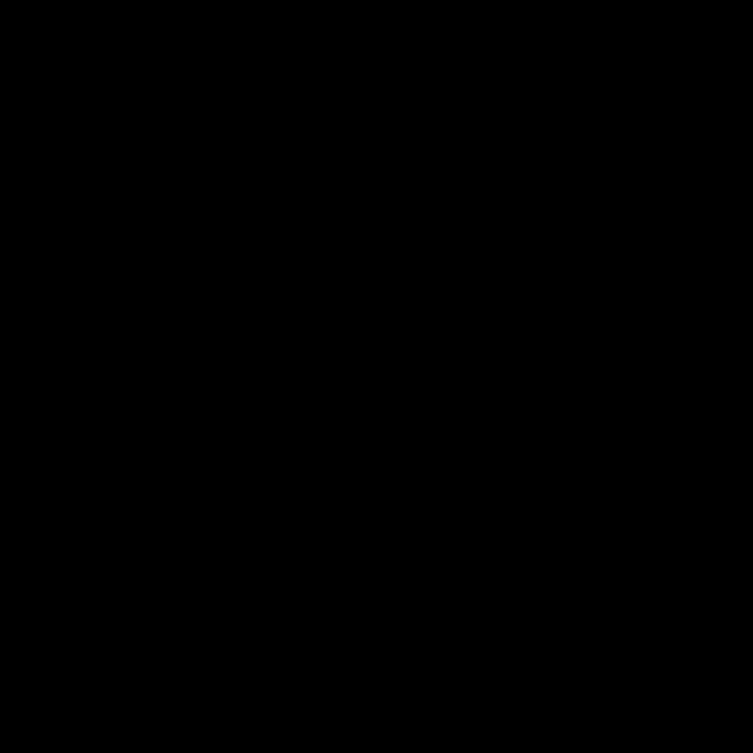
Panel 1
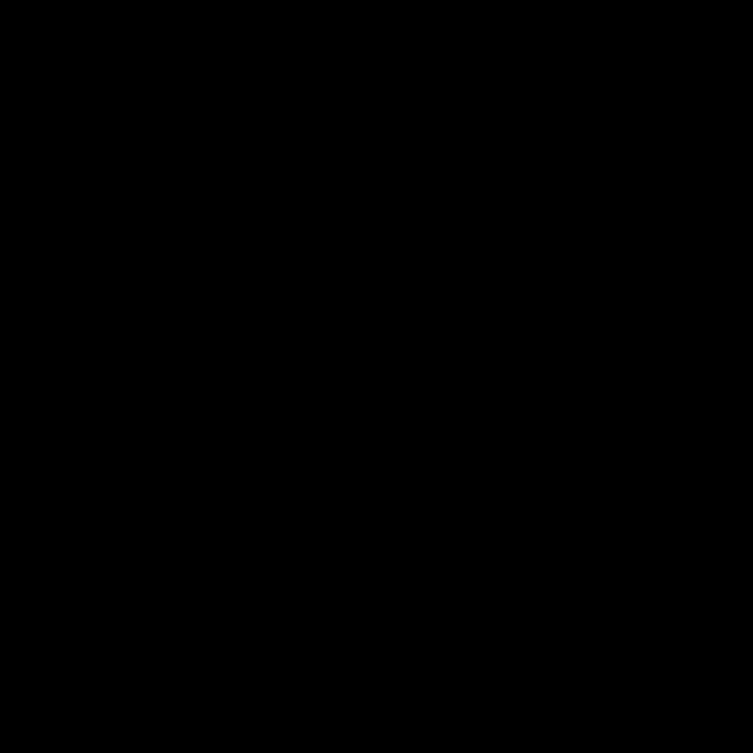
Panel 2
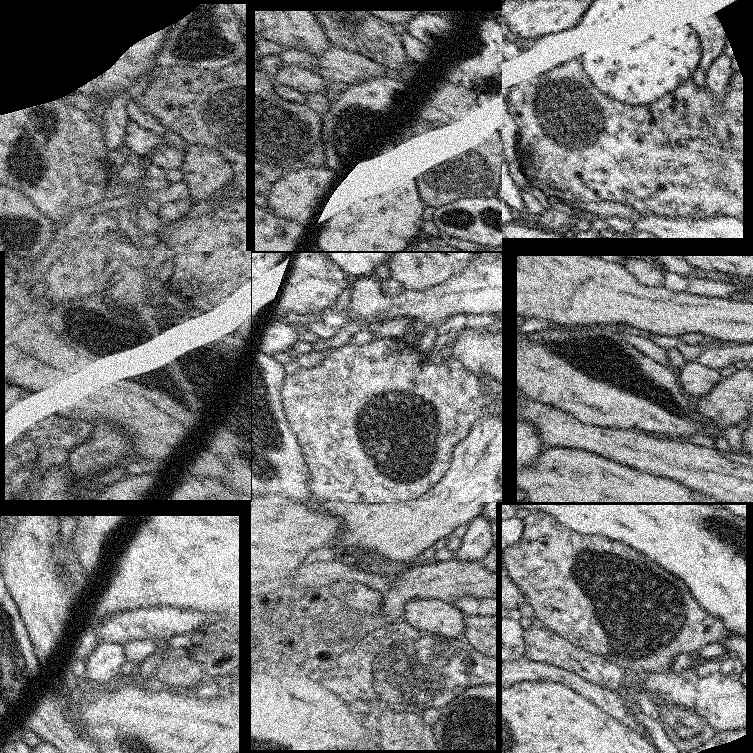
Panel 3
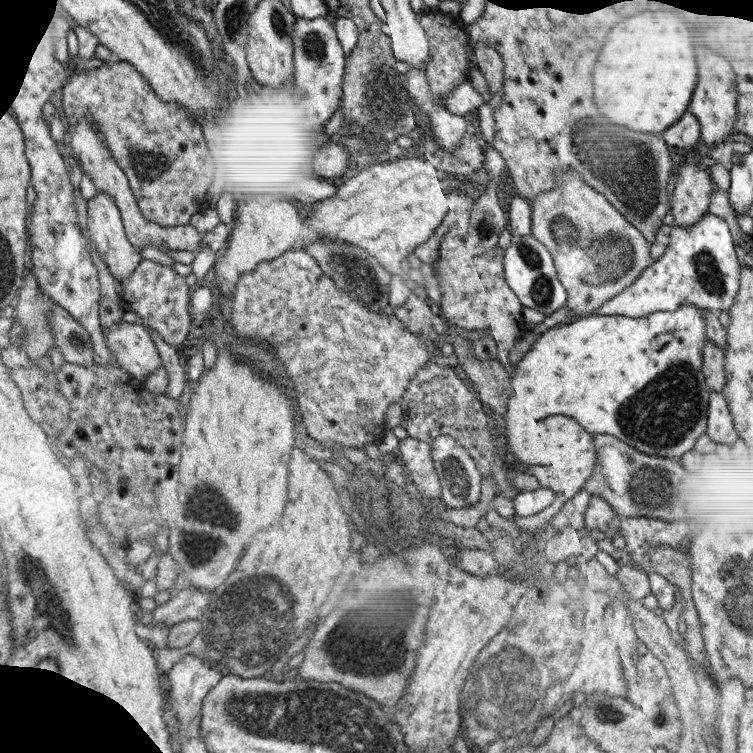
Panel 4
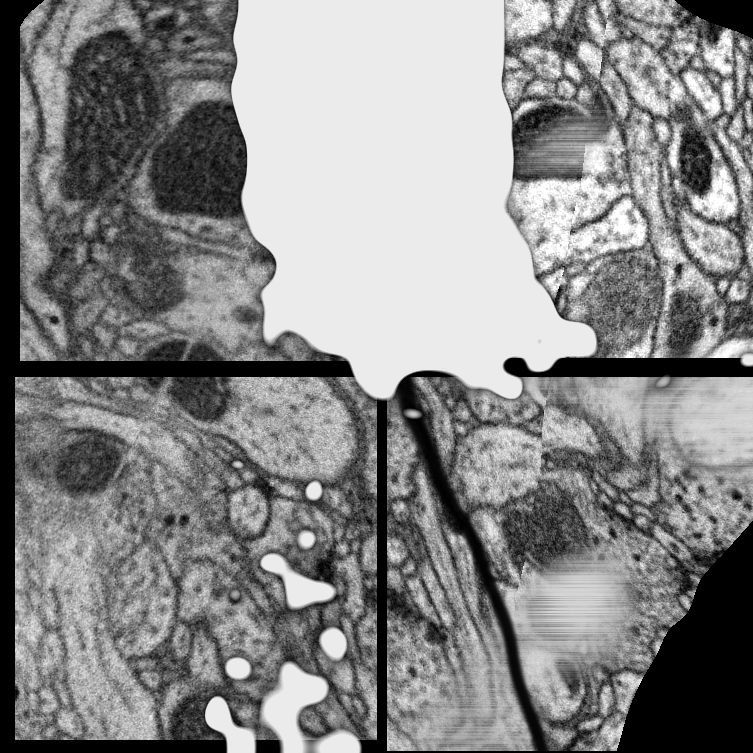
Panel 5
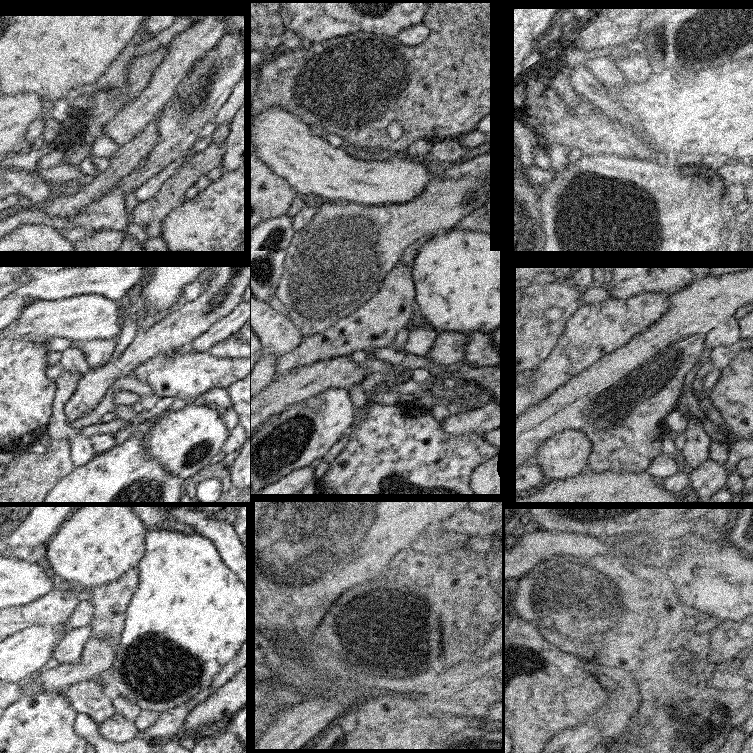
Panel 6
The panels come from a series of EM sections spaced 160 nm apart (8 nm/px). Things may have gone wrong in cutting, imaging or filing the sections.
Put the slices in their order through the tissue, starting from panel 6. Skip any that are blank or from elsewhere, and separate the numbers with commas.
6, 5, 4, 3

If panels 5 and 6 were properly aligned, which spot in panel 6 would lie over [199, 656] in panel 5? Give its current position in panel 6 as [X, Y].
[616, 297]

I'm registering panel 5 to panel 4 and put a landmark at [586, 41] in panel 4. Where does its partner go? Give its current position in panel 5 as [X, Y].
[716, 476]

